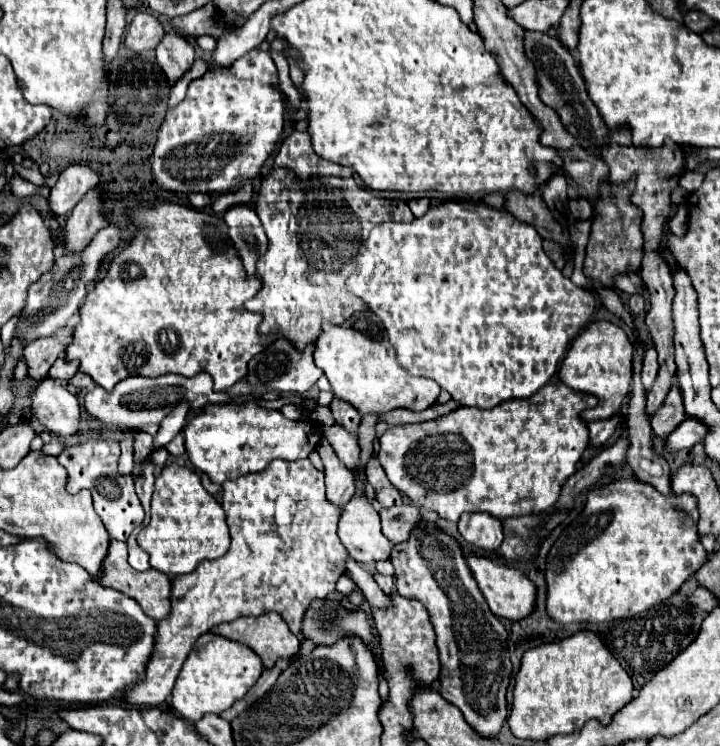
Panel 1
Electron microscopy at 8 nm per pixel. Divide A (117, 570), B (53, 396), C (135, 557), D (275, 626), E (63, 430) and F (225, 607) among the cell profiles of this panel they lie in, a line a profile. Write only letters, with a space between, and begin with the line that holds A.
A
B E
C
D
F

